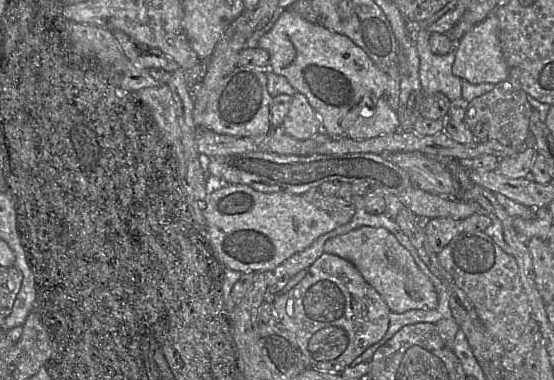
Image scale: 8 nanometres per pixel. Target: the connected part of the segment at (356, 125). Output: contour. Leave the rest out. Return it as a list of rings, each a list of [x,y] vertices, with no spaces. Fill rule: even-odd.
[[[382,96],[370,109],[369,115],[360,115],[347,128],[346,137],[355,140],[371,139],[399,131],[400,123],[396,111],[392,110]]]

